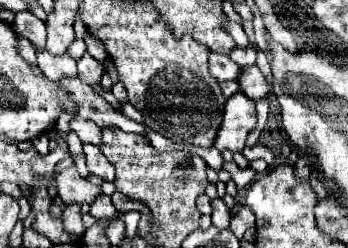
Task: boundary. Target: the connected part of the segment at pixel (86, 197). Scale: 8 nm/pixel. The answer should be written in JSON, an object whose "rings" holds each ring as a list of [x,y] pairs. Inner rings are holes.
{"rings":[[[75,166],[63,170],[61,174],[55,174],[53,180],[57,182],[59,196],[65,204],[93,204],[103,194],[101,186],[95,186],[81,178]]]}

